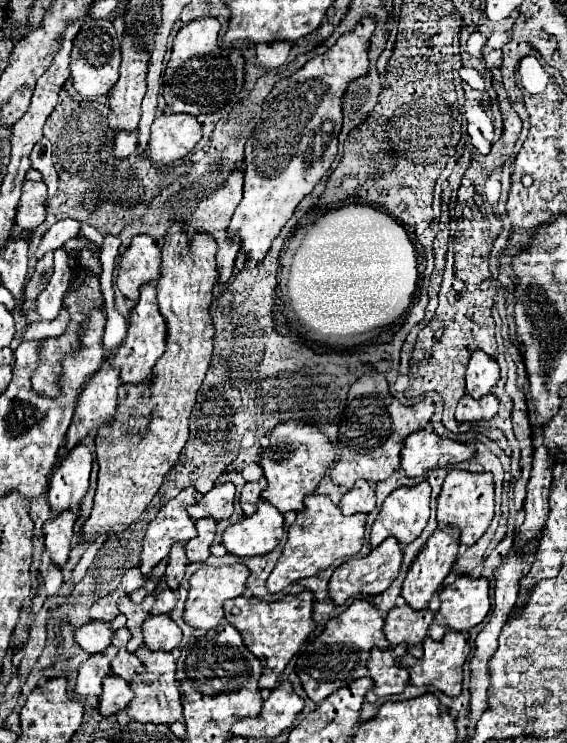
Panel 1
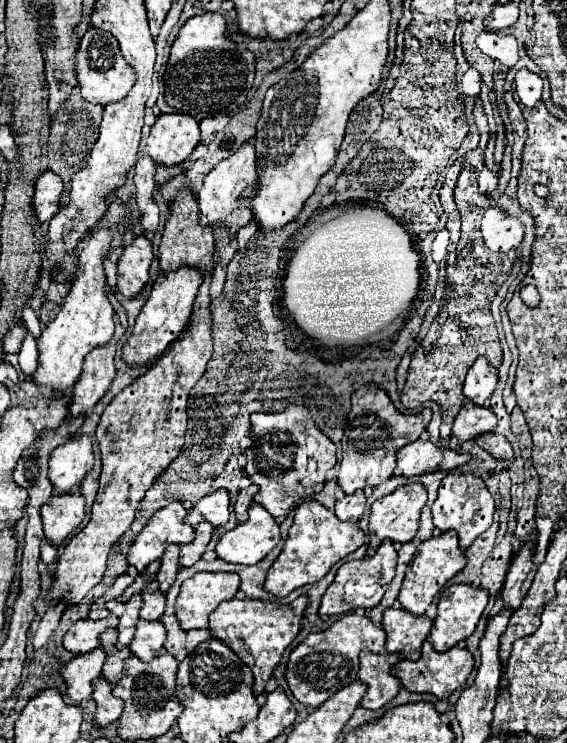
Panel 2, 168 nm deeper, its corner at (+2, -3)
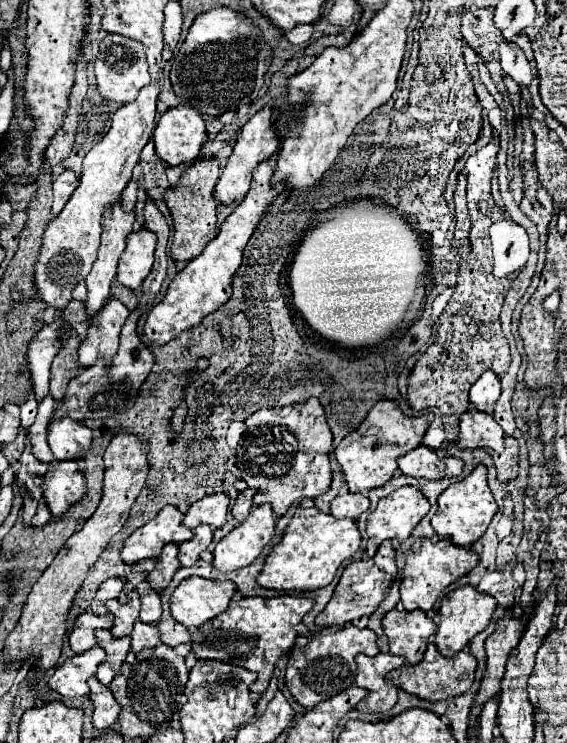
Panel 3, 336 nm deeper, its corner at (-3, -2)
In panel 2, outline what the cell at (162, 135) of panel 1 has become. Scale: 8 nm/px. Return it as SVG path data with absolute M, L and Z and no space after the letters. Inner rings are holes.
M175 112L161 114L147 138L147 154L163 166L185 162L201 142L199 124L193 116Z

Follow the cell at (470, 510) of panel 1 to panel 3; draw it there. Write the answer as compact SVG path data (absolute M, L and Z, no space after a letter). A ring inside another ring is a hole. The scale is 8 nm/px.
M478 465L468 477L452 483L446 491L440 493L438 511L432 517L432 527L440 537L450 539L454 545L470 547L486 533L494 515L496 515L496 501L486 481L486 467Z

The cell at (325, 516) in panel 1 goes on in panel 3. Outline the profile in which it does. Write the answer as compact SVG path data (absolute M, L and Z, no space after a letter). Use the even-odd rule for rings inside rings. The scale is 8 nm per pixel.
M300 507L286 527L282 541L276 543L272 553L266 557L258 583L266 589L278 591L314 591L326 587L334 579L340 563L358 551L360 541L360 531L352 519L336 519L318 507Z

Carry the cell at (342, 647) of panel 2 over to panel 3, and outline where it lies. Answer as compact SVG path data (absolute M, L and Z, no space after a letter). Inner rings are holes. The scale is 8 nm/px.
M346 625L334 633L326 633L326 635L318 635L310 639L308 645L304 647L294 647L290 653L288 669L286 669L286 685L290 693L306 709L312 709L318 703L338 695L340 691L348 689L354 683L354 677L356 677L354 657L358 653L364 653L370 657L380 653L376 633L368 627L358 629L356 625Z

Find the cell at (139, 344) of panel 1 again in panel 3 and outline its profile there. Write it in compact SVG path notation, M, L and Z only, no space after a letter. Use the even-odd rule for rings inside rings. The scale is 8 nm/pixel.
M262 163L260 167L256 167L250 191L246 193L244 201L234 209L232 215L226 217L226 221L220 225L218 235L212 239L212 243L208 243L208 247L204 247L204 251L196 259L192 259L182 271L178 271L178 275L170 281L164 299L148 313L148 319L144 325L144 337L148 341L166 345L168 341L176 339L186 329L196 327L208 313L216 311L228 301L228 297L232 295L232 289L230 289L232 277L242 261L242 251L252 231L256 229L260 215L274 201L278 191L282 191L280 185L276 187L270 185L272 171L274 169L270 167L270 163Z

